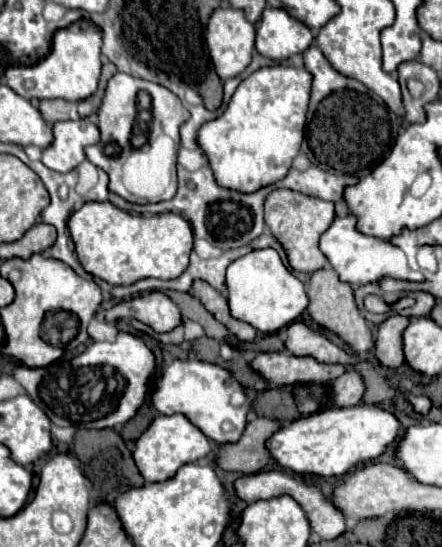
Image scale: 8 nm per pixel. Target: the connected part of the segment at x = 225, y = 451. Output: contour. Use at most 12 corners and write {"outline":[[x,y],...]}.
{"outline":[[248,421],[240,441],[218,447],[222,471],[258,473],[278,423]]}

